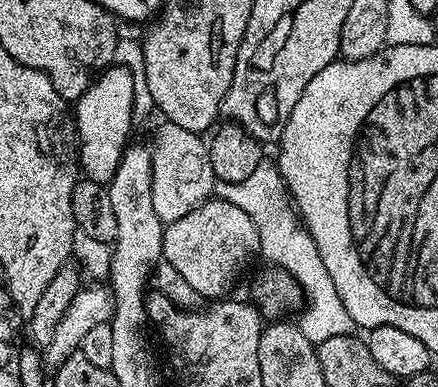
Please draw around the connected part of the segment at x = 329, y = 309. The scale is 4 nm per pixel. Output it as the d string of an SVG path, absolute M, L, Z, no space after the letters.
M265 158L259 162L259 166L241 182L218 183L216 195L239 206L239 210L247 210L259 234L260 255L266 256L272 267L287 270L301 283L304 300L299 323L309 341L316 346L327 342L327 338L354 335L353 319L347 314L347 306L343 306L343 298L339 298L339 290L335 290L335 282L331 282L331 274L327 274L327 266L323 266L323 258L319 258L319 246L315 246L315 238L311 238L298 217L280 167L270 160Z

